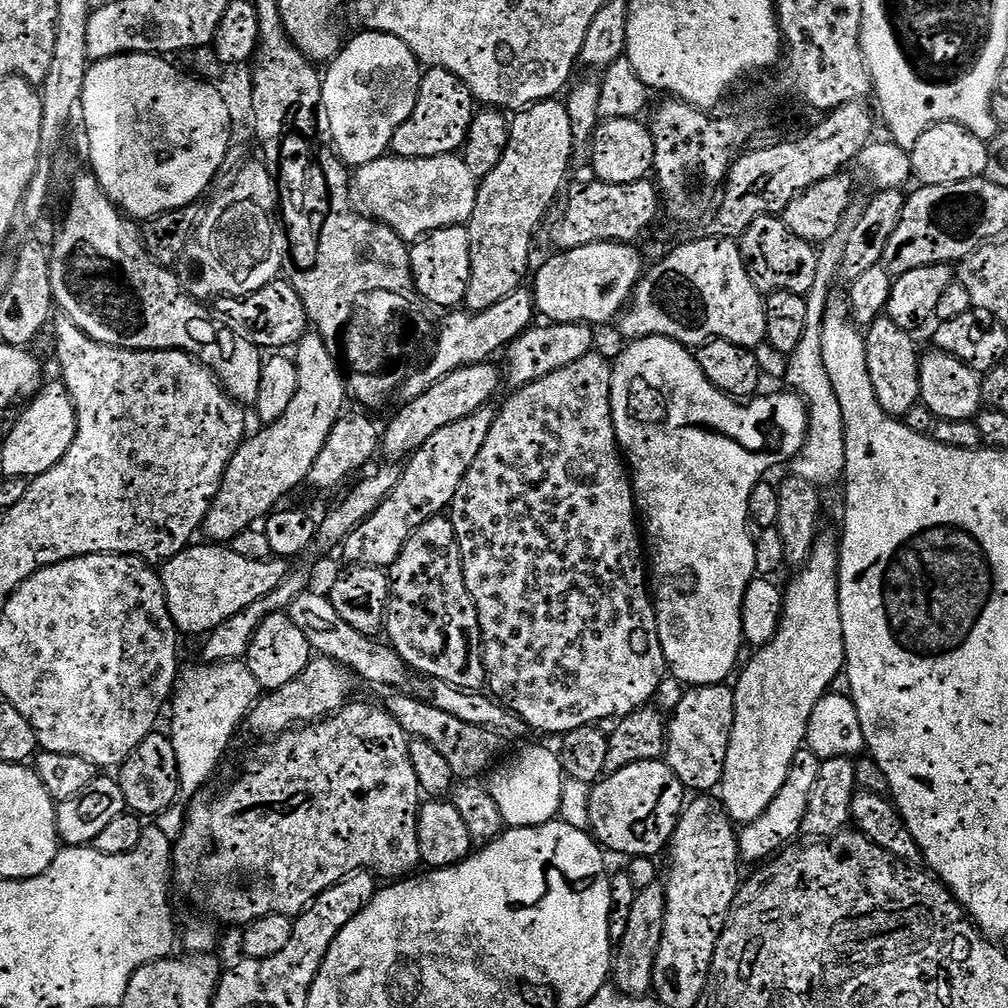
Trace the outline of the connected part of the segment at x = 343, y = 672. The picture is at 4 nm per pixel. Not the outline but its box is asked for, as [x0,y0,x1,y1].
[246,658,354,738]

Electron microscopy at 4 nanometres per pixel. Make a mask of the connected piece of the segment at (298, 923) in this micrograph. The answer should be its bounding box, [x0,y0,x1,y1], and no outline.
[280,870,377,984]

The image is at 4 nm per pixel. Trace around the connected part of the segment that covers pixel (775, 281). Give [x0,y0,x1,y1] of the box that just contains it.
[738,215,820,294]

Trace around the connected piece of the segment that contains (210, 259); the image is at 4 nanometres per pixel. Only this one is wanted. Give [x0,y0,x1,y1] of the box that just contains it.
[187,162,289,302]

